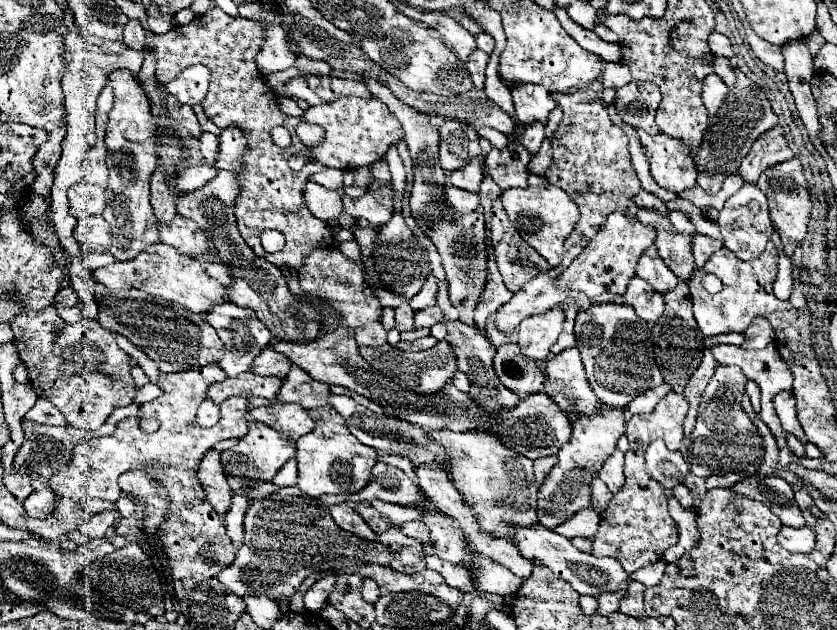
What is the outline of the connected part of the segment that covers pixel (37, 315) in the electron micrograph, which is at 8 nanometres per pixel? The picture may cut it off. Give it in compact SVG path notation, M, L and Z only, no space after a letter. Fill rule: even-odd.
M54 307L48 309L40 309L40 311L24 311L20 315L14 317L14 321L10 323L12 331L14 331L14 345L20 353L20 359L24 361L28 375L30 369L34 369L34 373L42 373L42 377L30 377L30 383L34 385L34 391L52 401L66 417L66 421L72 427L80 427L80 429L98 429L108 415L116 409L116 407L124 407L128 403L132 403L134 395L136 395L136 387L132 383L130 377L130 357L118 347L114 335L106 329L102 329L98 325L98 321L90 321L90 319L80 319L74 325L68 325L66 321L62 321L56 313Z

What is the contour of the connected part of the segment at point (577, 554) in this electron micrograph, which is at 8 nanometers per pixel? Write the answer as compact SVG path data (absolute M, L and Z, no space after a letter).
M530 525L530 527L520 527L516 529L516 533L512 535L512 541L516 543L520 555L524 559L530 559L534 565L542 565L552 569L552 573L570 583L572 589L576 589L580 595L592 595L596 597L598 593L604 591L618 591L620 585L624 585L628 581L628 573L622 569L622 565L612 559L612 557L594 557L590 553L584 553L580 549L576 549L566 537L542 527L542 525Z

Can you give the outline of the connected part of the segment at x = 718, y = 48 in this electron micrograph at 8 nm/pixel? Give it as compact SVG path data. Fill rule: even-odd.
M716 31L710 33L708 43L710 43L710 51L716 57L734 57L734 51L732 51L732 45L730 45L728 37L724 37L722 33L716 33Z

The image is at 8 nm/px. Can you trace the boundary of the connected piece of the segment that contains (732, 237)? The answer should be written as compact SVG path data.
M744 183L744 187L724 203L724 209L720 211L716 223L722 231L726 247L736 257L740 257L742 261L756 259L764 251L766 243L770 241L770 237L774 233L774 227L772 227L772 221L770 221L770 215L768 215L766 195L752 183Z

